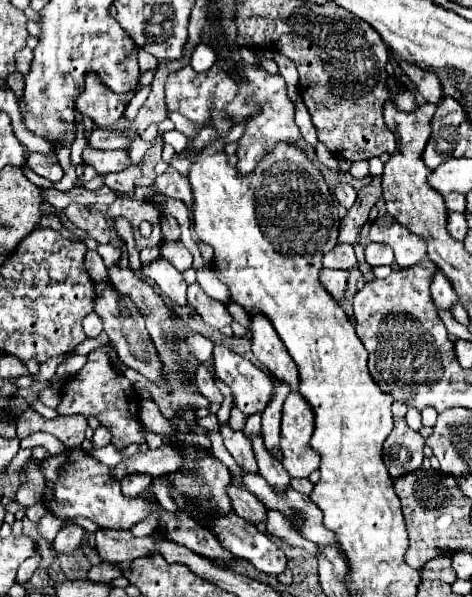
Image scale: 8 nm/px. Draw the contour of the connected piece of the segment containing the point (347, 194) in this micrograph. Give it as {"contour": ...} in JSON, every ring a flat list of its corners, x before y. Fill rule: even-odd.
{"contour":[[339,184,337,186,337,190,335,190,335,194,337,194,337,202,343,206,343,208,351,208,353,204,355,204,355,198,357,198,357,192,353,190,353,186,351,184]]}

